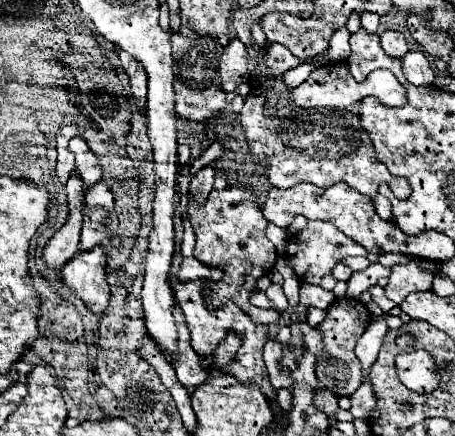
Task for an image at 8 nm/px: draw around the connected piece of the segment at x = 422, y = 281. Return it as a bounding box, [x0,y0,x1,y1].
[386,259,432,305]

